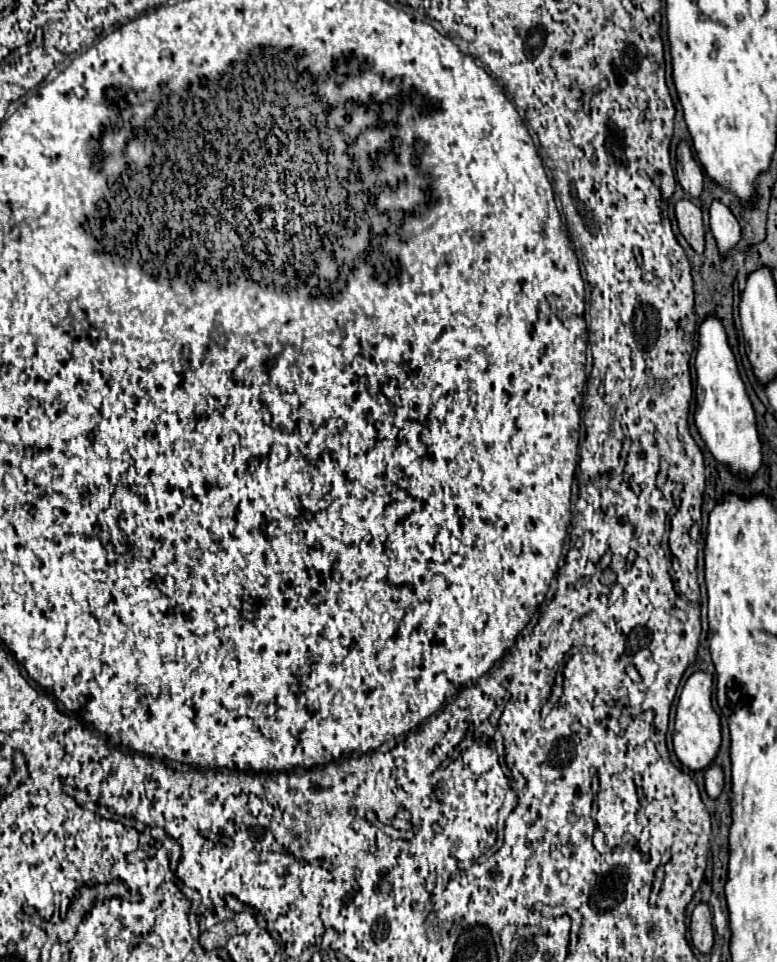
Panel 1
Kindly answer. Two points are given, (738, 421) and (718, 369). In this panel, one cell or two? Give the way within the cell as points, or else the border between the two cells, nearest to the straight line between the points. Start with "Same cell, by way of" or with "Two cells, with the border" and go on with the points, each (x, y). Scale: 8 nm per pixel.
Same cell, by way of (732, 411)

